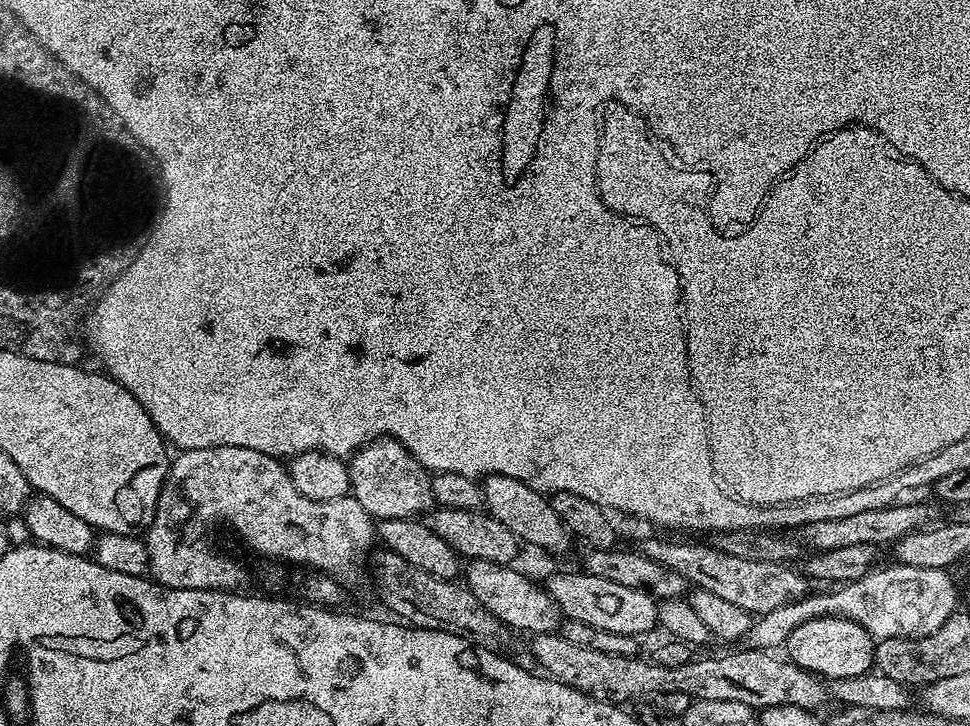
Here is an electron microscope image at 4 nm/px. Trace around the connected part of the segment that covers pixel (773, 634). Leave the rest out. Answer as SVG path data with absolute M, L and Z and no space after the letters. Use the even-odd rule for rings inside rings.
M893 563L890 566L873 569L862 578L851 580L839 585L836 591L824 594L806 594L797 600L787 603L786 606L778 606L776 610L770 610L766 614L757 617L749 627L742 639L745 649L755 651L772 652L780 649L787 643L788 636L795 628L815 617L842 616L847 620L858 622L875 639L886 637L924 637L934 626L940 626L940 620L946 616L946 612L952 606L952 586L949 582L950 574L945 569L924 570L922 567L910 567L905 564Z

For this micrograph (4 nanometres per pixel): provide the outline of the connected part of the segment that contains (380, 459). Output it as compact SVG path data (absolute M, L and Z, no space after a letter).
M381 438L369 440L352 453L347 461L350 474L350 495L377 521L390 518L419 517L433 507L432 476L396 440Z

